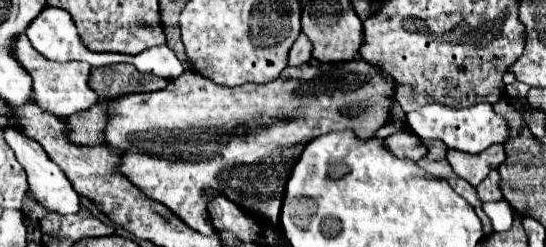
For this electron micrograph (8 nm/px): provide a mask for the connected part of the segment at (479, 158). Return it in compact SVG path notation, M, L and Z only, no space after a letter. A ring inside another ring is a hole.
M492 145L482 153L464 153L464 151L454 151L448 149L448 163L452 165L454 173L474 187L490 173L490 169L496 169L502 161L506 159L504 145Z

